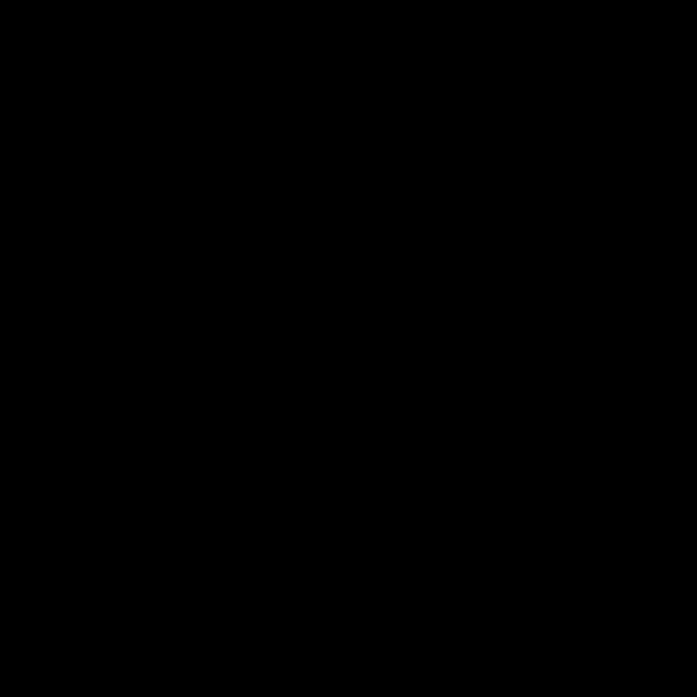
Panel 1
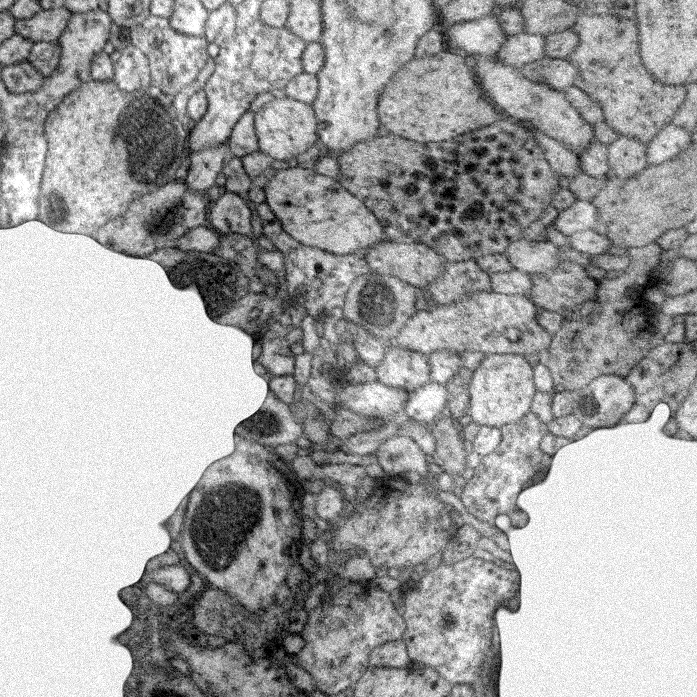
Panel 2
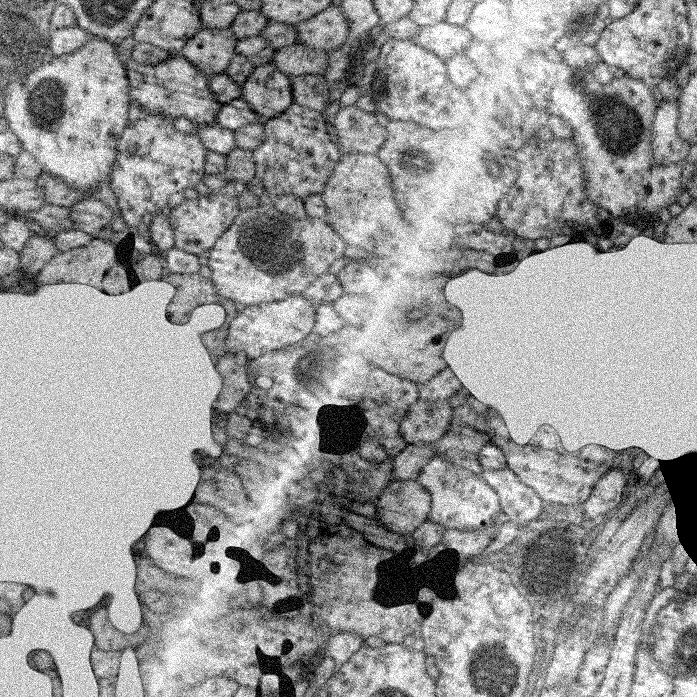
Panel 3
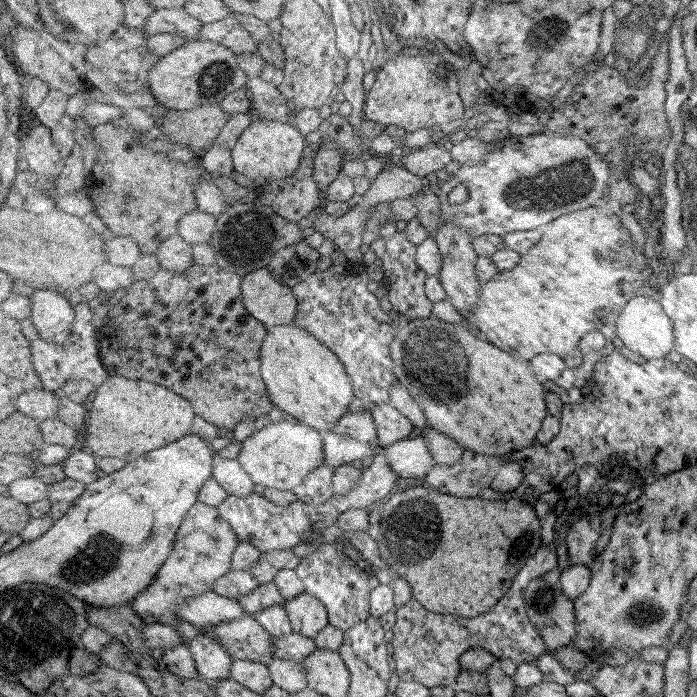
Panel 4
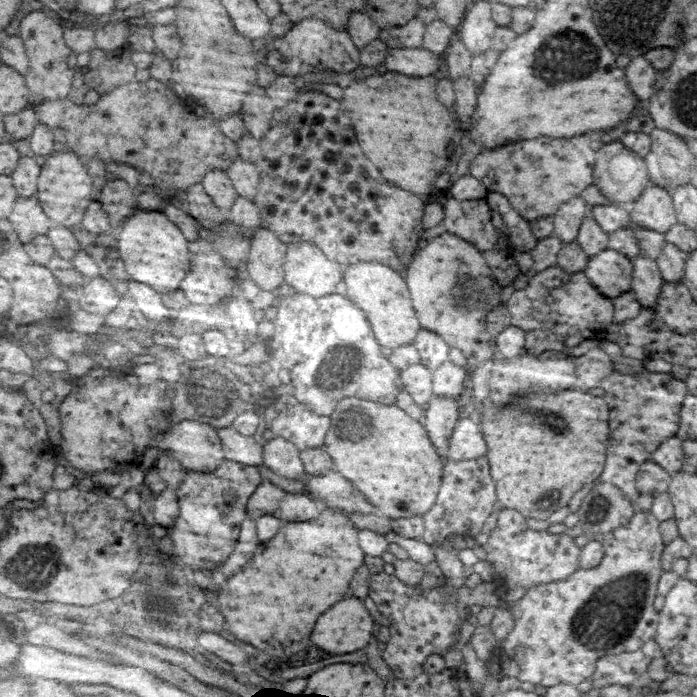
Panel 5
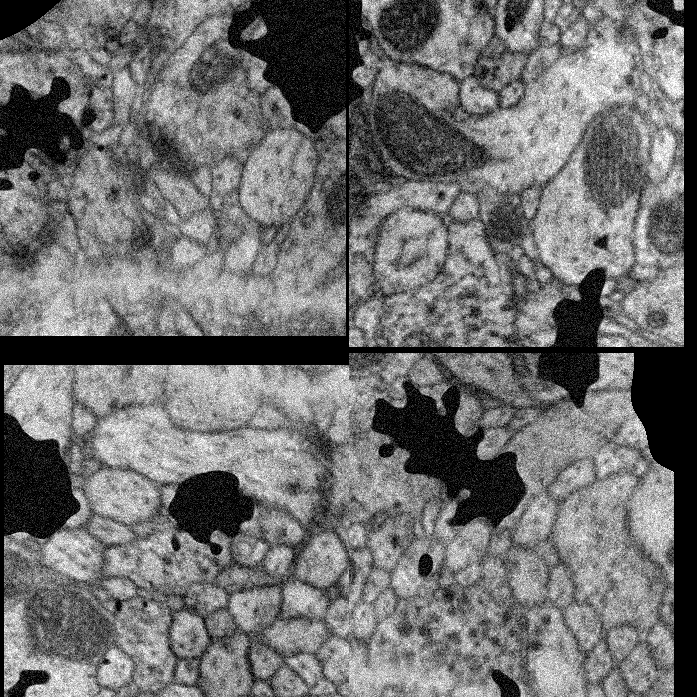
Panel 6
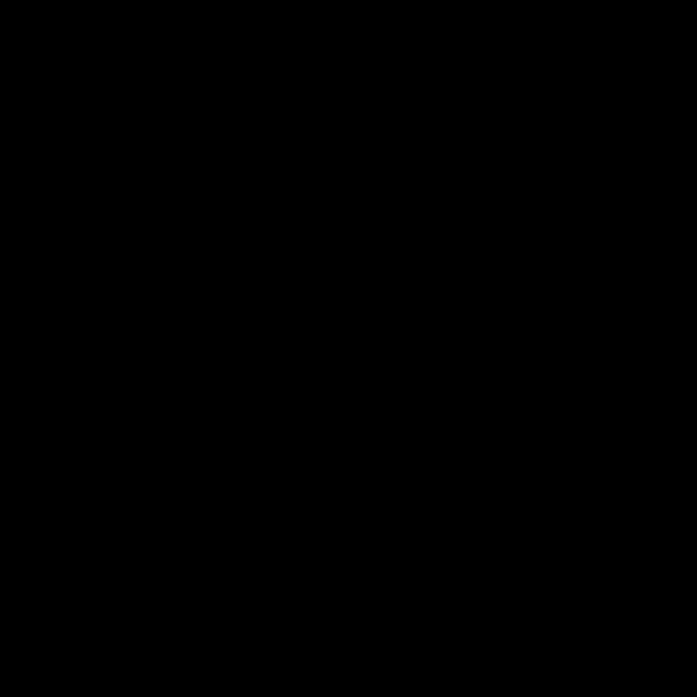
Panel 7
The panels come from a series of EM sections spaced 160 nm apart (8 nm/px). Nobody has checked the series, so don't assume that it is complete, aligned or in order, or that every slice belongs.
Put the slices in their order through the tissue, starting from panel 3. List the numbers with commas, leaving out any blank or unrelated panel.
3, 5, 4, 2, 6

